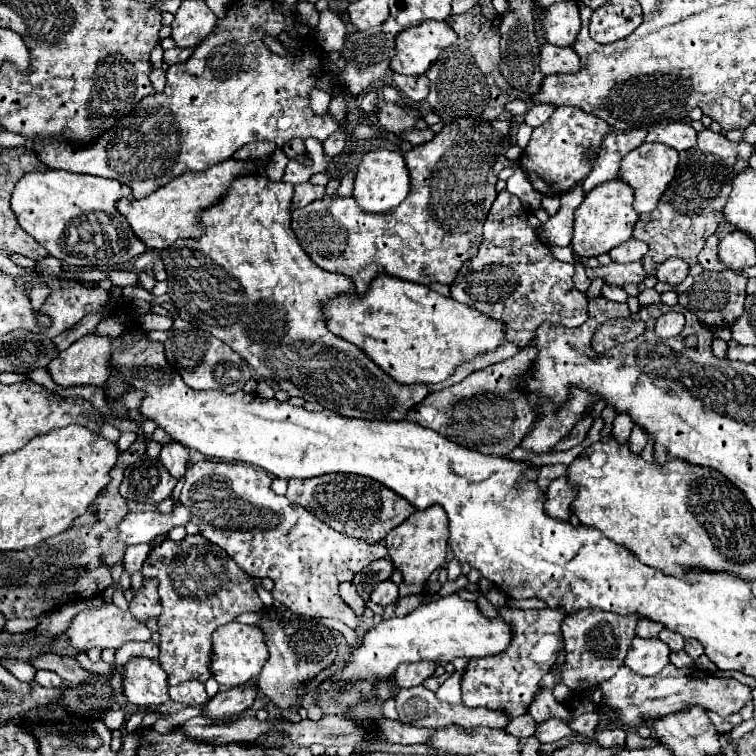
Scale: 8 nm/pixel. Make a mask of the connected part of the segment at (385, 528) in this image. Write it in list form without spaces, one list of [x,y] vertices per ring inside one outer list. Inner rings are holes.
[[[316,476],[310,480],[288,480],[288,500],[308,508],[316,518],[326,522],[330,528],[362,538],[366,542],[380,542],[384,536],[400,526],[412,512],[414,506],[408,500],[402,500],[398,494],[390,492],[386,486],[376,480],[366,480],[362,476]]]

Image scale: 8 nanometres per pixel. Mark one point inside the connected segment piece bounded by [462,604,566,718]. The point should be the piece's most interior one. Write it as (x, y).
(510, 681)

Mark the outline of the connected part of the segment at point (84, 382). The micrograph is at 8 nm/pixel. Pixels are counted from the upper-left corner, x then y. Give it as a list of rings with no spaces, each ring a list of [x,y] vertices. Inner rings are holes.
[[[86,334],[70,348],[62,350],[48,370],[56,384],[68,386],[104,386],[112,370],[112,336]]]

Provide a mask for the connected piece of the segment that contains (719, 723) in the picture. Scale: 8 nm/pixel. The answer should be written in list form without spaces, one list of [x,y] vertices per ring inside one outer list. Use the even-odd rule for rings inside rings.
[[[708,712],[710,714],[710,720],[712,724],[718,728],[720,734],[728,734],[734,726],[738,726],[742,722],[742,716],[740,714],[734,714],[734,716],[728,716],[728,718],[720,718],[720,716],[714,716],[714,712]]]

